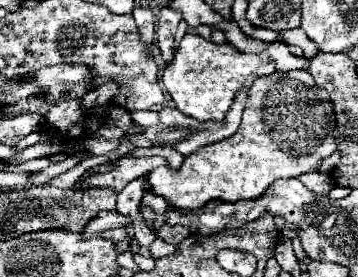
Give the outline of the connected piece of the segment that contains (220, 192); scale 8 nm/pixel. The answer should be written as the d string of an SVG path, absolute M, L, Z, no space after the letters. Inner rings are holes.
M305 70L273 72L269 76L259 76L249 88L249 100L243 110L243 120L233 136L189 154L177 170L169 166L159 166L157 170L151 170L149 184L153 188L153 194L163 196L171 206L189 212L195 212L209 200L237 202L243 198L259 198L277 178L295 178L299 174L311 172L321 158L331 156L337 150L333 140L333 128L335 112L331 100L325 90L315 86L313 76L309 76Z

